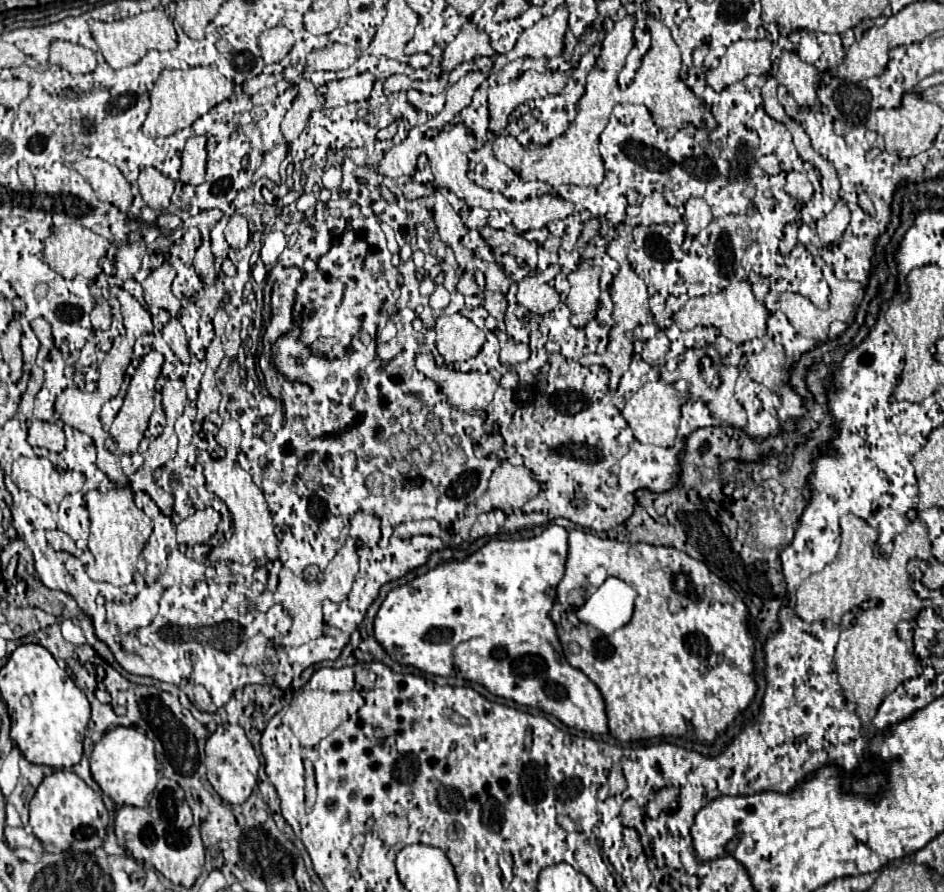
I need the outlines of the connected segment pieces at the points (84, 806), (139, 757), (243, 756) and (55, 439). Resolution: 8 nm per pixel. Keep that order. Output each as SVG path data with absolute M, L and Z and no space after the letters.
M57 771L41 781L35 797L31 799L31 819L33 835L43 843L47 853L63 853L69 851L71 845L77 851L93 853L105 841L107 829L107 809L97 795L83 779L79 779L73 771Z
M133 727L111 729L95 743L89 761L91 761L91 775L95 783L101 787L105 795L113 799L117 807L147 805L157 785L157 759L155 759L153 741L145 733Z
M231 723L219 725L217 731L207 739L205 755L207 755L205 759L207 779L213 785L213 789L221 795L221 799L225 799L231 805L245 803L253 793L253 787L257 785L257 771L261 765L245 731L239 725L231 725Z
M36 420L29 428L28 443L58 453L65 448L65 435L62 430L40 430L40 421Z

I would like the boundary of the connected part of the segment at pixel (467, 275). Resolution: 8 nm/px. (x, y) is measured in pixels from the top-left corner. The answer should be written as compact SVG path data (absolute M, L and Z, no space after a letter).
M463 269L457 284L457 290L465 296L473 296L479 293L477 284L473 277L473 269Z

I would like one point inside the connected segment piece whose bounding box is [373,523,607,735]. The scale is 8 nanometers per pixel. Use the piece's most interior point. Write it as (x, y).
(485, 617)

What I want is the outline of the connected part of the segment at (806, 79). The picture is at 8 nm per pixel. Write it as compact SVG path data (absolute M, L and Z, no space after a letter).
M783 51L775 81L785 85L799 105L807 107L817 105L817 95L815 95L817 79L819 71L813 65L803 63L795 51Z

